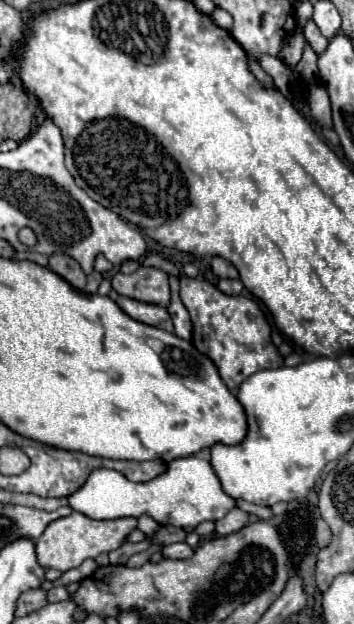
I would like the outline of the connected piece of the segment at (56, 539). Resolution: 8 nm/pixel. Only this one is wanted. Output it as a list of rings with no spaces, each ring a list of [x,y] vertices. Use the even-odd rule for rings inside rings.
[[[72,512],[66,518],[50,522],[44,534],[36,540],[36,556],[42,568],[56,568],[66,572],[78,568],[86,558],[96,558],[102,552],[116,550],[122,546],[124,538],[136,528],[136,518],[118,518],[118,520],[92,520],[80,512]]]

